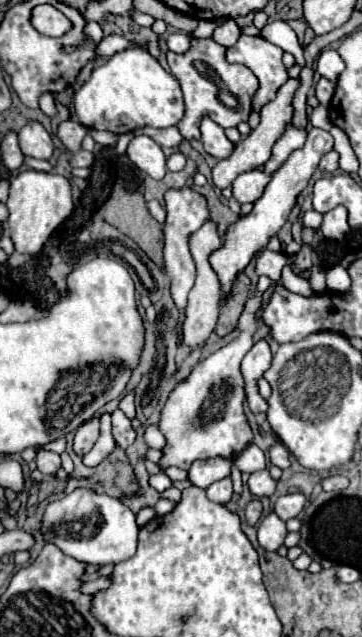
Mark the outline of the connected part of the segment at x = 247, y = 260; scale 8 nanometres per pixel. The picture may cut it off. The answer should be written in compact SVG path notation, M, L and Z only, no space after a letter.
M309 128L305 146L301 150L295 150L289 156L289 160L271 176L271 182L267 184L261 198L253 202L253 210L249 214L241 214L235 224L229 224L229 228L223 234L223 244L215 252L211 252L211 268L215 268L215 274L219 276L223 300L227 300L227 296L231 296L231 288L233 288L237 276L251 264L251 260L257 256L257 252L261 252L267 246L267 242L279 234L279 230L287 222L287 218L297 202L297 194L307 186L321 156L327 154L331 148L333 148L333 138L327 130Z

